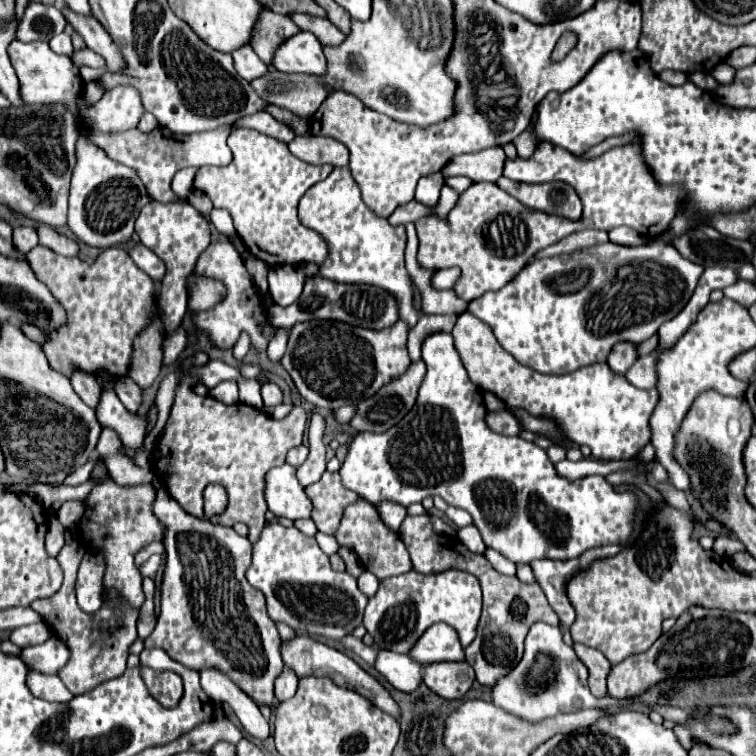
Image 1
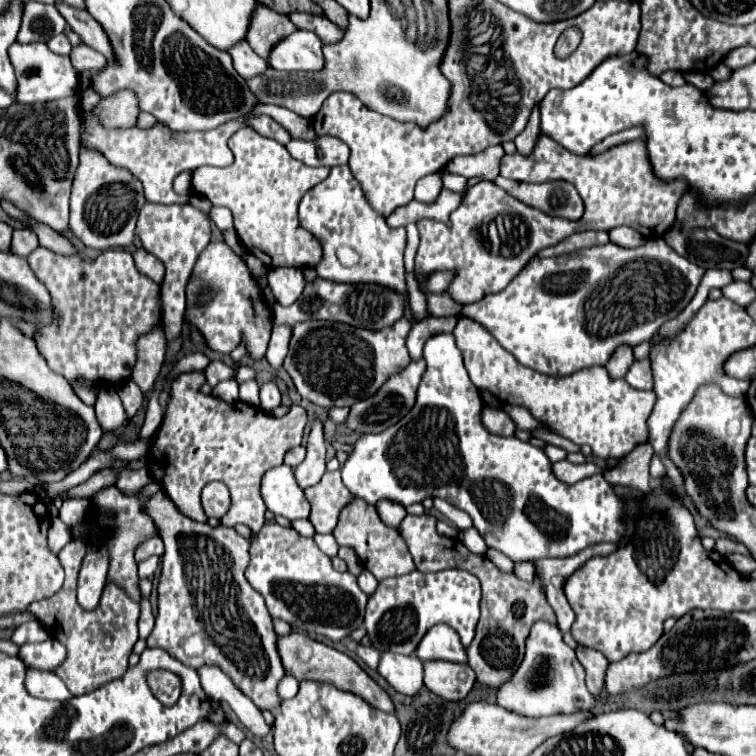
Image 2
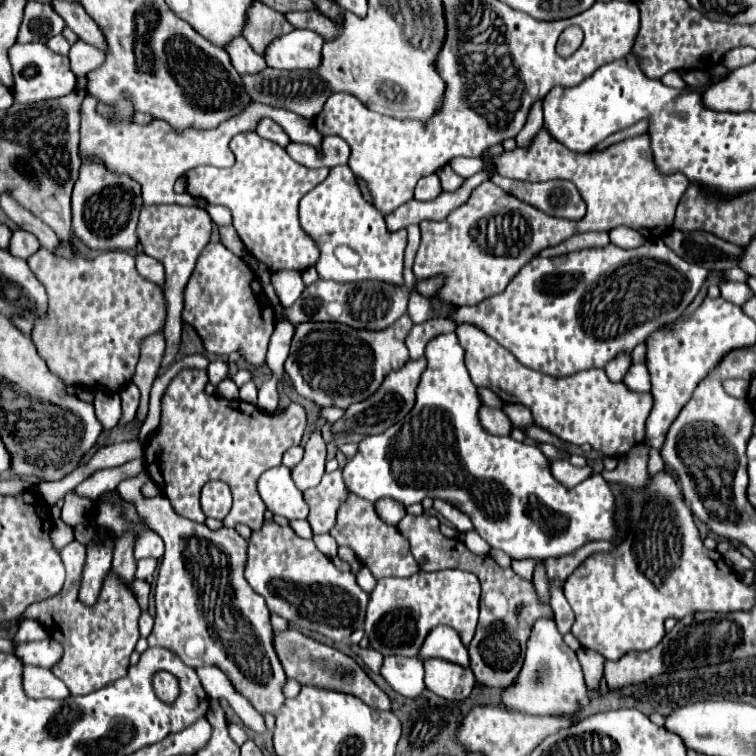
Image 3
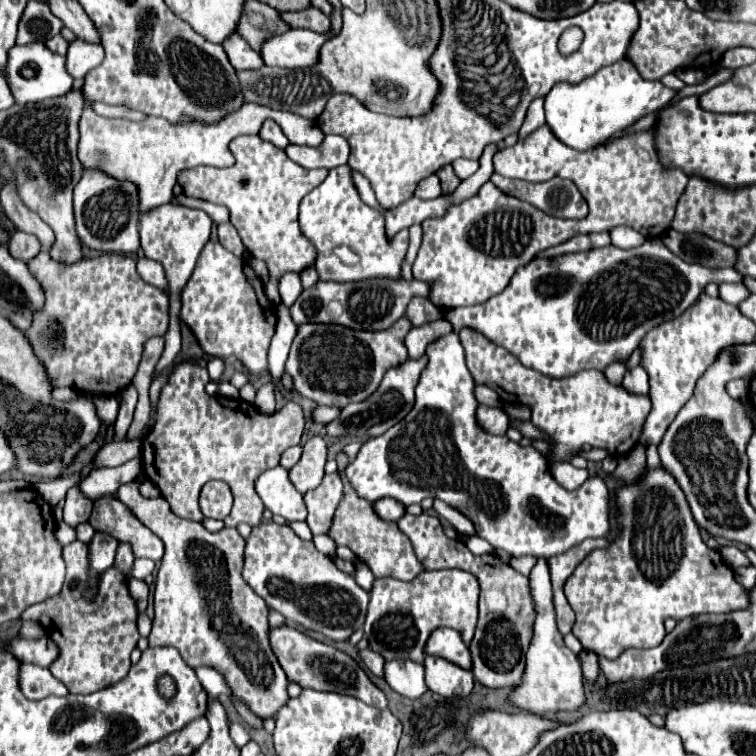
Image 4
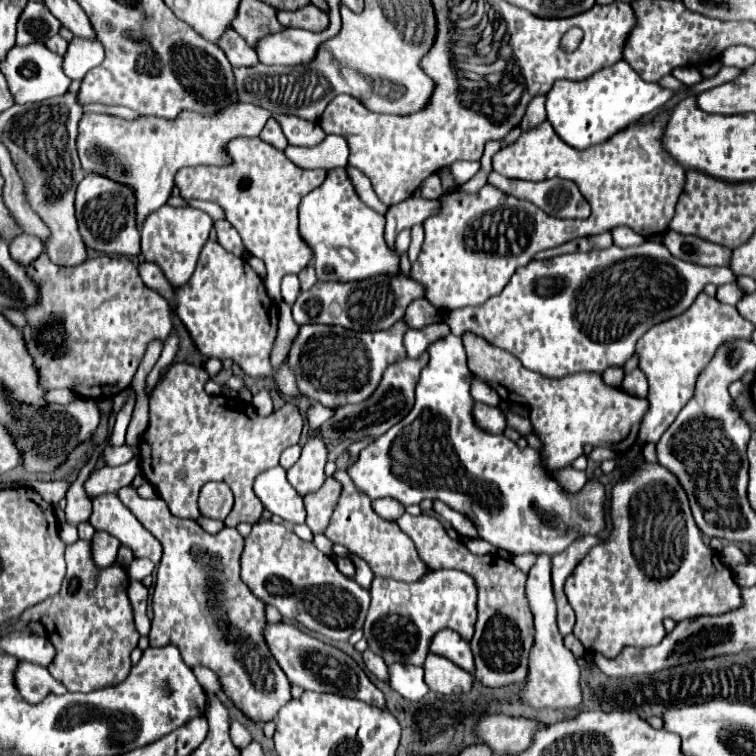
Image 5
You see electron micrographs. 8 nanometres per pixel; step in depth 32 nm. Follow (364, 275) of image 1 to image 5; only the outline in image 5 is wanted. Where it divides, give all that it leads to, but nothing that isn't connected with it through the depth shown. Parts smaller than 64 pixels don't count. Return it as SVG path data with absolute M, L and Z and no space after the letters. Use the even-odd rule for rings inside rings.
M346 168L328 172L322 186L306 194L300 202L300 236L312 248L312 262L318 280L352 282L376 274L396 274L400 268L400 254L410 246L410 230L400 232L398 250L392 252L384 242L386 218L362 204L346 176Z

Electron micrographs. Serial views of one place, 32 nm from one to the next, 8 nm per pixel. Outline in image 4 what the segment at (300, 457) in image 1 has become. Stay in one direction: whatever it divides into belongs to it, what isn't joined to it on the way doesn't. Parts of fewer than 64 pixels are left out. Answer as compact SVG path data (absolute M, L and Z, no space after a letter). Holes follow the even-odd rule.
M292 446L292 448L284 450L280 464L282 464L286 470L290 470L290 468L300 460L300 454L302 454L302 446Z

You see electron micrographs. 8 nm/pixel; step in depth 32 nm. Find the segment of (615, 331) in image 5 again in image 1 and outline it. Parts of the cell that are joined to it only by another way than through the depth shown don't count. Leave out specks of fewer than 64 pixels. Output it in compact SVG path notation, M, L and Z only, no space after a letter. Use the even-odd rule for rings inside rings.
M652 240L648 244L642 244L642 246L620 246L620 244L614 244L614 242L606 242L606 244L598 244L598 246L590 246L590 248L584 248L584 250L576 250L572 254L566 254L566 256L554 256L554 258L542 258L542 260L532 260L530 264L526 264L522 268L522 272L510 280L506 284L506 288L502 288L500 292L486 292L480 300L474 300L468 304L466 312L474 314L478 320L482 320L484 324L490 326L490 330L494 332L496 340L500 342L500 346L510 352L520 364L536 370L536 372L542 372L542 374L570 374L582 366L590 366L590 364L596 364L596 362L606 362L610 350L614 344L618 342L632 342L632 344L640 344L644 340L648 340L650 336L654 336L658 332L658 328L666 322L666 320L672 320L690 300L696 284L698 284L698 278L702 276L704 272L704 266L700 264L694 264L690 260L686 260L684 256L680 256L680 252L670 246L670 244L664 244L662 240Z

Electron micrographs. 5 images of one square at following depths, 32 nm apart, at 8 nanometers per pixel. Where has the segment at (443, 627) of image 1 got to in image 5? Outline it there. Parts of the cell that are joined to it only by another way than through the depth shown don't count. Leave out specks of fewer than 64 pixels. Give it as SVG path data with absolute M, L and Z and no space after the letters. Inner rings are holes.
M444 630L444 632L436 634L432 640L430 652L444 656L444 658L452 660L454 664L458 664L460 668L464 668L466 672L474 674L474 656L472 656L470 644L458 632Z

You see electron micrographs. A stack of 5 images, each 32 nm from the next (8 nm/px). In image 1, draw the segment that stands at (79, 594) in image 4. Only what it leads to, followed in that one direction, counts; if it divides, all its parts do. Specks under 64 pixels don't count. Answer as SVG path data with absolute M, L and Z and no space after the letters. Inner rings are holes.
M72 540L68 542L60 554L56 556L62 570L64 570L64 584L62 588L44 600L36 600L30 608L34 608L36 612L42 614L42 618L46 620L46 624L52 628L52 632L68 642L68 650L70 650L70 682L64 682L66 688L72 694L82 694L88 692L92 688L96 688L98 684L118 678L124 670L126 670L126 660L128 660L128 650L132 646L132 642L138 638L136 632L136 620L138 620L138 610L130 608L126 602L122 602L122 598L118 596L116 590L110 590L108 596L102 602L102 608L94 614L88 614L84 610L80 610L80 606L76 604L76 572L80 566L80 558L86 554L86 548L82 542Z

